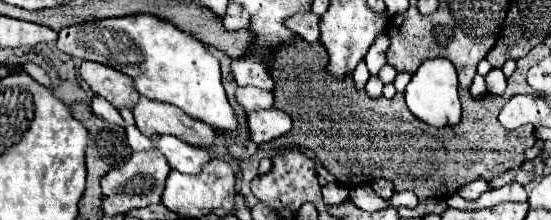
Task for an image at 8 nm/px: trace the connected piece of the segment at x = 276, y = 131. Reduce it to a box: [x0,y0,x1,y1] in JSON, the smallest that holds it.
[247,108,291,144]

